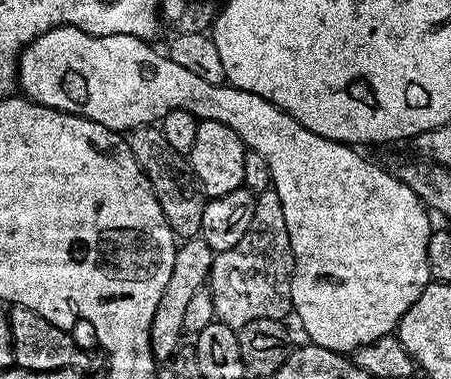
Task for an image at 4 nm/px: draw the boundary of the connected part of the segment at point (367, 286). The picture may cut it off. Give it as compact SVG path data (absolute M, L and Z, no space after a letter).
M59 25L56 29L50 29L48 33L41 34L19 54L17 58L17 85L30 100L36 101L39 105L53 107L57 111L65 111L85 119L93 119L93 123L101 123L116 131L130 131L142 125L155 125L162 122L163 117L169 115L169 111L177 111L178 109L189 111L199 121L225 123L225 127L237 131L237 135L243 140L244 146L257 155L263 156L265 163L269 163L271 184L281 199L281 208L285 210L285 227L289 227L289 243L295 256L295 270L291 276L291 308L294 316L299 316L299 321L303 324L304 331L307 332L306 340L310 344L329 347L331 351L351 355L362 345L368 345L382 337L392 336L398 330L399 320L403 318L405 311L409 311L409 307L413 307L413 303L417 303L424 287L432 284L427 248L433 232L433 224L431 225L430 219L432 220L432 218L429 216L427 206L419 200L417 195L413 195L413 191L409 191L407 184L399 180L394 172L386 173L385 170L378 169L373 162L366 161L359 154L362 152L358 148L343 145L340 141L333 139L325 139L321 135L313 135L313 131L301 127L301 123L297 123L297 119L290 117L284 109L278 109L272 101L261 99L261 95L257 95L253 91L241 91L237 86L226 83L210 85L205 79L193 75L193 71L185 71L185 67L173 63L173 59L166 52L158 53L154 49L155 47L154 44L145 42L140 37L133 35L101 35L95 37L91 33L76 29L73 25Z

